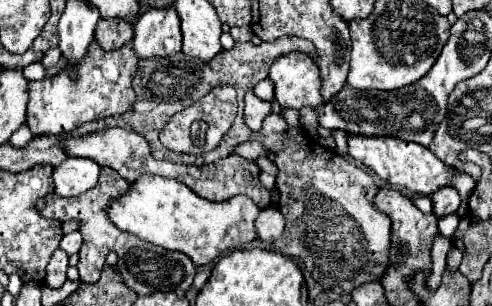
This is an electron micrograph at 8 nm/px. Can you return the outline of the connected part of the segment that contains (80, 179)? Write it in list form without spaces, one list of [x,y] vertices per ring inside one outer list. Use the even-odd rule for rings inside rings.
[[[68,158],[64,164],[54,168],[54,192],[58,196],[70,198],[88,192],[96,186],[100,176],[100,166],[88,158]]]

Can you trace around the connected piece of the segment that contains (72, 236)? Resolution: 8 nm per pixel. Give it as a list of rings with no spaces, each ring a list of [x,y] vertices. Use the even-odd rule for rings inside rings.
[[[76,230],[76,232],[70,232],[70,234],[64,234],[62,242],[60,242],[60,248],[66,252],[66,254],[76,254],[82,246],[82,234]]]

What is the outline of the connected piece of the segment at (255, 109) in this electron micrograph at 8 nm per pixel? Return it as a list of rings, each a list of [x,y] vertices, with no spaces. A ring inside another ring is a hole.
[[[252,90],[246,92],[246,96],[244,96],[244,104],[246,104],[246,108],[244,108],[244,122],[254,132],[260,128],[264,116],[270,114],[270,108],[262,108],[260,102],[264,102],[264,100],[260,100]]]

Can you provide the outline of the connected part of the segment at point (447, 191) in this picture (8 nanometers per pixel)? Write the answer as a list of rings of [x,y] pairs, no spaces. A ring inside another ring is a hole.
[[[452,186],[442,188],[440,192],[434,192],[430,198],[434,202],[434,214],[436,216],[454,214],[458,210],[458,206],[460,206],[460,196]]]

